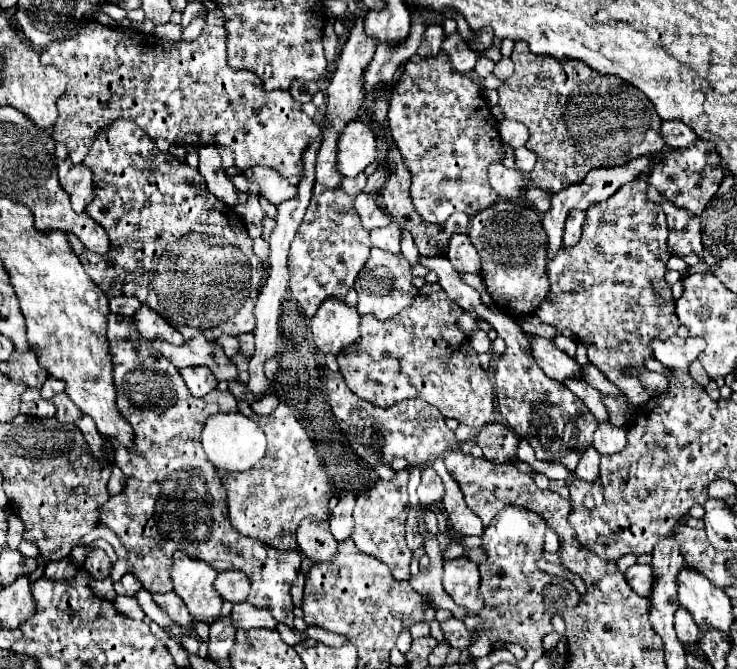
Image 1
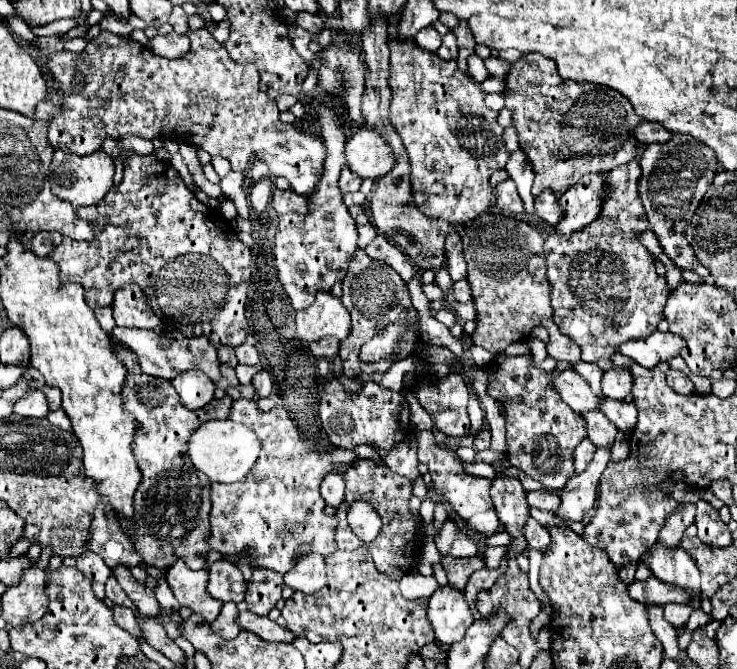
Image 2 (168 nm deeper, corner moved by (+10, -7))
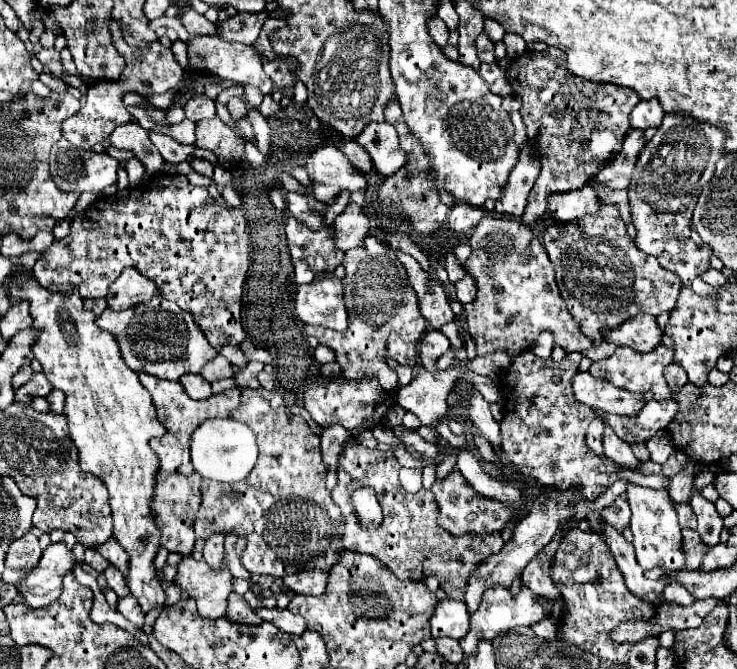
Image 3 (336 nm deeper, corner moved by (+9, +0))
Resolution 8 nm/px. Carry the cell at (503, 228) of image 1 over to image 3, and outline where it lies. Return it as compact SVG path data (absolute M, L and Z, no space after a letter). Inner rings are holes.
M483 218L473 228L469 246L471 256L465 262L465 268L477 284L477 296L473 302L465 304L465 322L467 332L477 342L479 356L495 350L509 350L513 356L517 356L519 352L533 346L541 330L551 330L555 336L555 344L561 346L565 352L583 352L591 346L589 338L579 332L579 326L573 322L573 316L569 314L563 298L559 296L553 266L533 228L523 228L523 222L519 218Z

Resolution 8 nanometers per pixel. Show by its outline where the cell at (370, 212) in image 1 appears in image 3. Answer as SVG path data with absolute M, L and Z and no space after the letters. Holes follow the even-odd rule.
M349 204L345 212L337 216L333 228L335 228L335 246L341 250L355 248L371 234L369 216L357 204Z

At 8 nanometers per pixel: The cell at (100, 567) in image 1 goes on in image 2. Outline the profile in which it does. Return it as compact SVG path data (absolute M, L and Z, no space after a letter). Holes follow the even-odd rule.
M88 551L84 555L78 557L78 569L86 575L86 579L90 579L92 583L98 581L98 583L106 583L108 577L112 575L112 569L102 561L100 555Z

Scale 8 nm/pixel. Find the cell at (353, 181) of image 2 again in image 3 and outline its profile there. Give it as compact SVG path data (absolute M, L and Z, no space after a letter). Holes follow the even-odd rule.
M347 142L345 146L343 146L343 154L349 158L349 162L355 166L355 168L359 168L359 172L363 172L363 174L369 174L371 170L373 170L373 164L371 164L371 158L367 156L367 152L357 144L357 142Z

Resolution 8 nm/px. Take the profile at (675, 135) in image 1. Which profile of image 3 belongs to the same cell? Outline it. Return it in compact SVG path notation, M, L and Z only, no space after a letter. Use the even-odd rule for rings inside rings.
M641 100L637 104L637 108L633 108L631 112L631 126L639 128L639 130L647 130L647 128L659 128L659 124L663 122L663 108L659 104L659 100Z

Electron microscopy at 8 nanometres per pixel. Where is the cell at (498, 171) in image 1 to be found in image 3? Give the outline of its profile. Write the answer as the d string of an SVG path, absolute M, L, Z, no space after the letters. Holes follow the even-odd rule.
M523 146L519 164L513 168L513 172L507 180L507 188L503 188L503 196L499 196L499 200L495 202L495 210L507 212L513 216L521 216L527 196L529 196L537 176L539 176L537 154L531 146Z

